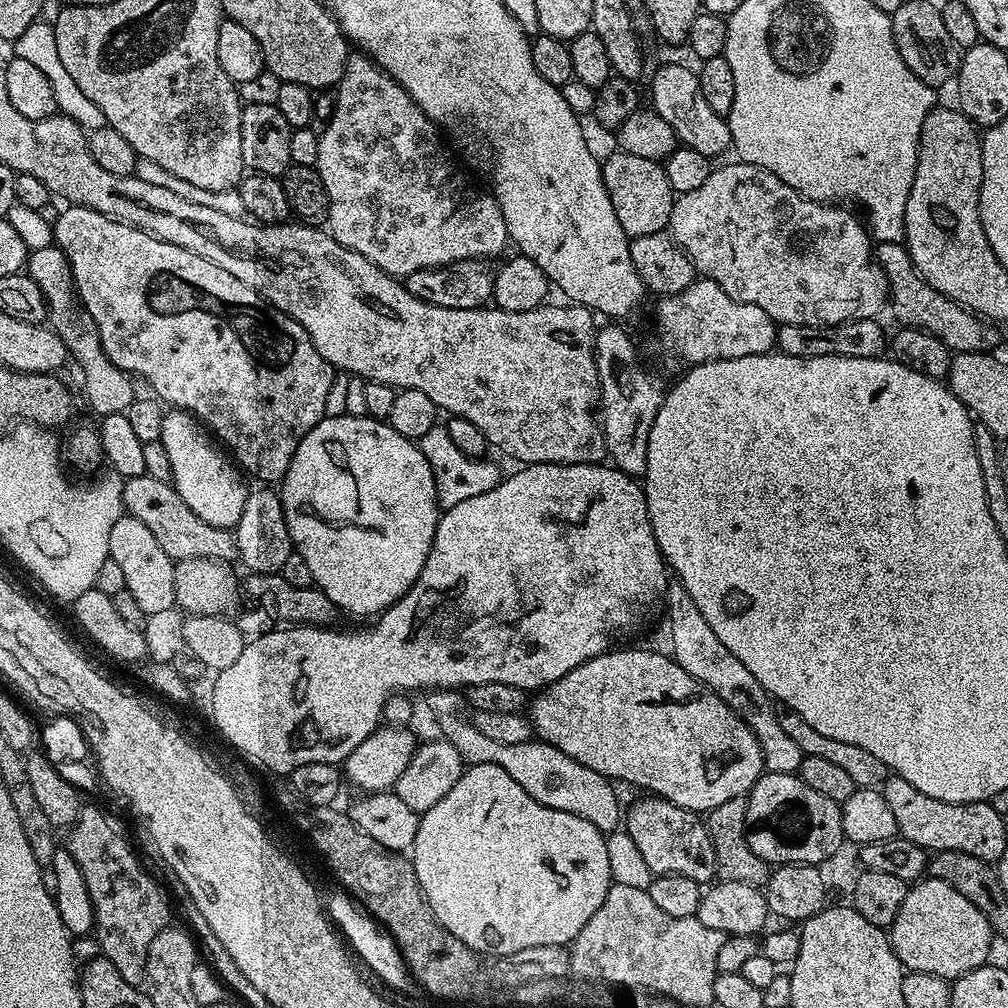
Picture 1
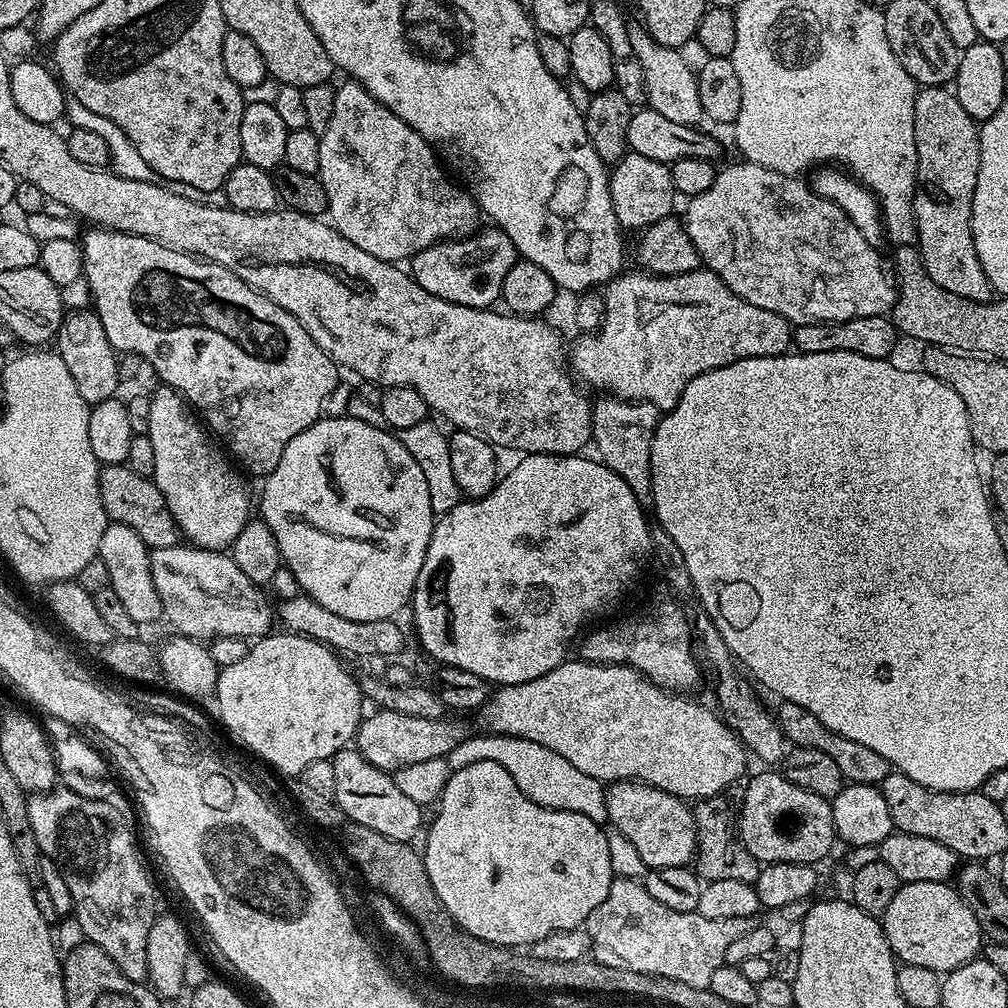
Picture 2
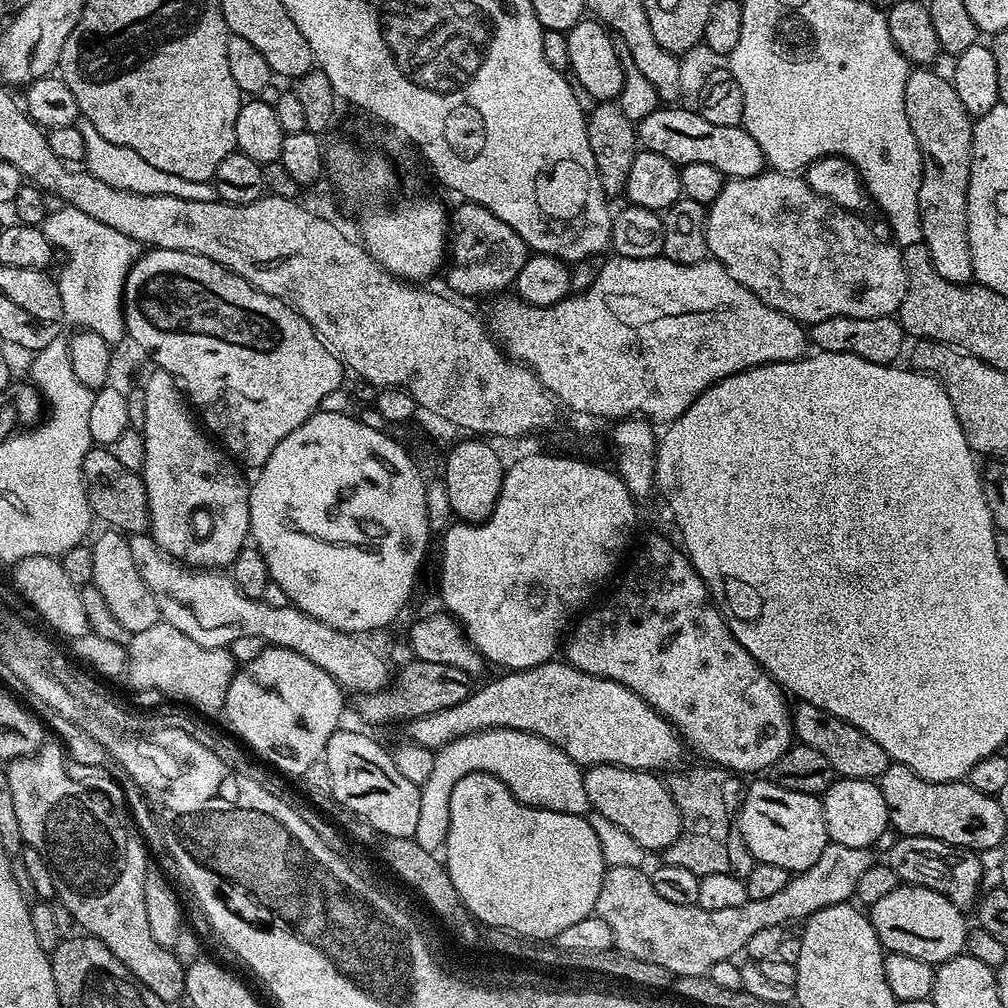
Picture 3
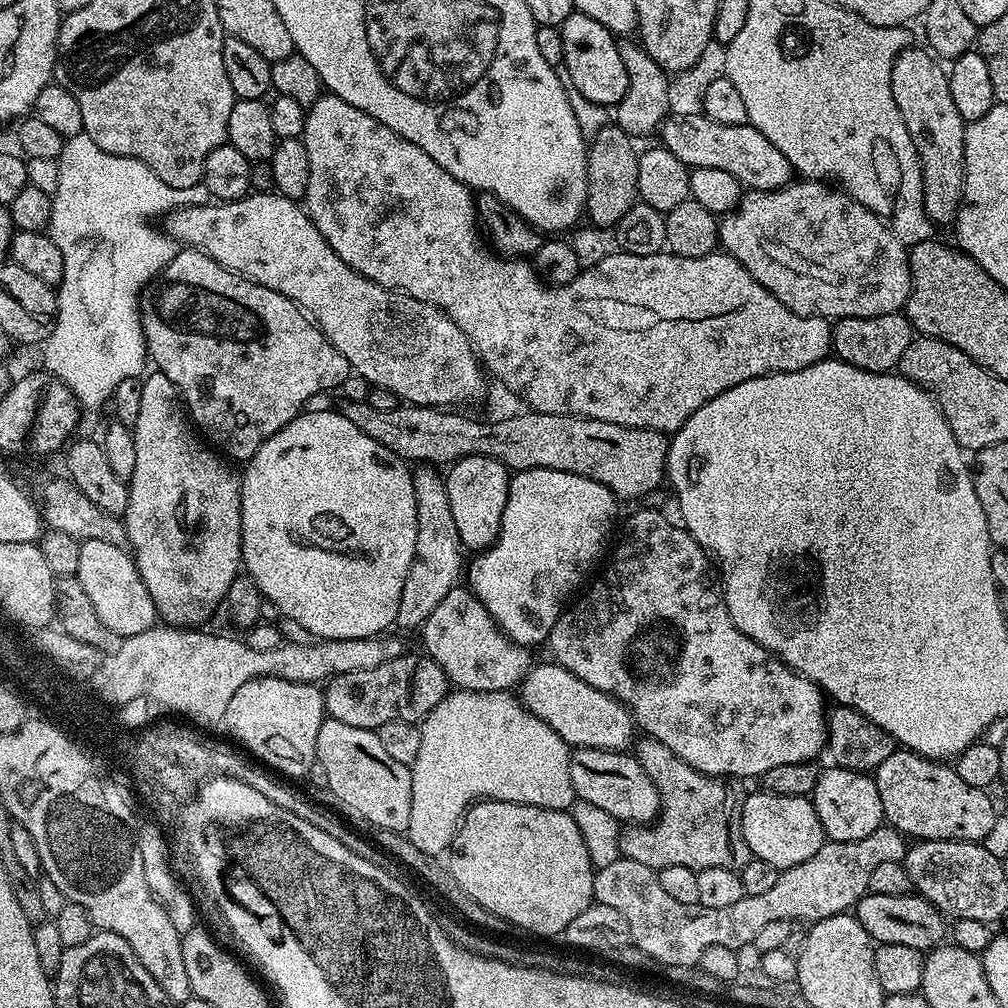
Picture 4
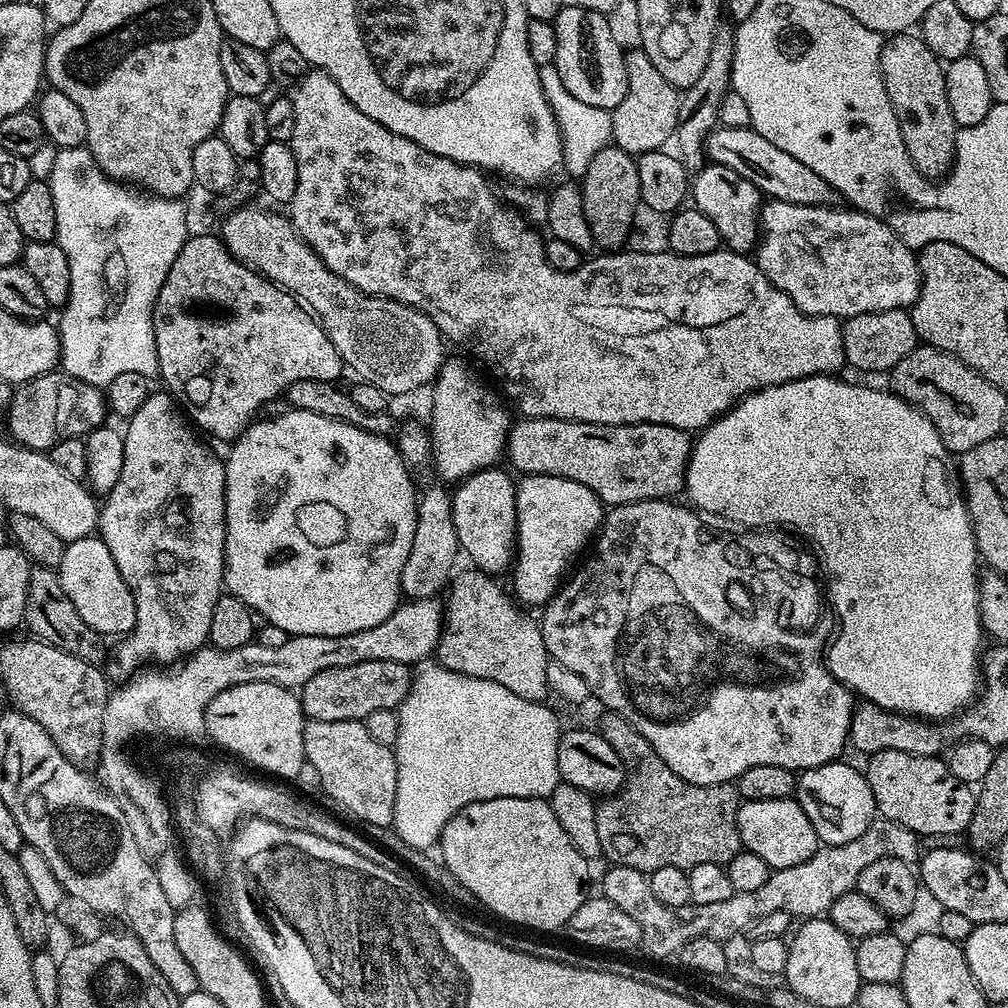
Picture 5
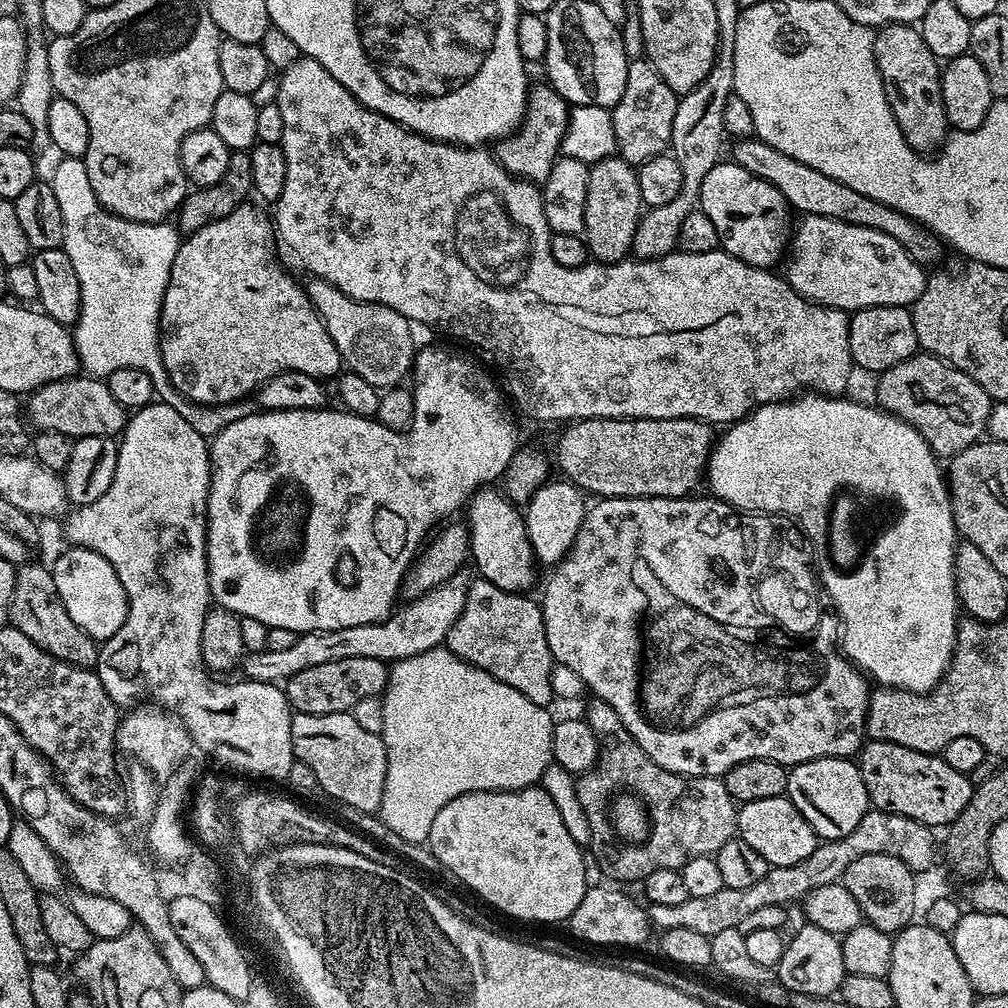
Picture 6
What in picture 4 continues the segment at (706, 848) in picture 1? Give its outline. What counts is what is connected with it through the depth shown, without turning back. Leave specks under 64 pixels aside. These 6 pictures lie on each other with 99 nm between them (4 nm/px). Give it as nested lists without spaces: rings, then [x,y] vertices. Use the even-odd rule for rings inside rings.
[[[575,749],[570,755],[570,782],[574,782],[577,800],[599,806],[615,820],[627,822],[632,826],[647,825],[660,810],[660,795],[654,782],[650,782],[646,770],[642,770],[635,755],[627,751]]]

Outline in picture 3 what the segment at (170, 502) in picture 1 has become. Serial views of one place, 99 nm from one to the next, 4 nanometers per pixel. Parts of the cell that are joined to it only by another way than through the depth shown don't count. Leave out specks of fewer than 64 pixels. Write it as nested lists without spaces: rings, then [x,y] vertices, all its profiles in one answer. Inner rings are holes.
[[[93,446],[82,462],[84,489],[92,507],[93,517],[109,529],[125,534],[144,534],[149,531],[148,499],[143,475],[126,470],[111,450],[104,446]]]

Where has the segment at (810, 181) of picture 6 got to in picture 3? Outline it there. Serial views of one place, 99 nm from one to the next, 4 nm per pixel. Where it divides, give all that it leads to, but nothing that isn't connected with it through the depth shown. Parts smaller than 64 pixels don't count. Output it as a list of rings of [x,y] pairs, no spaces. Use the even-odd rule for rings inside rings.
[[[661,106],[654,114],[646,114],[638,122],[638,140],[643,151],[662,154],[662,158],[670,158],[677,166],[690,162],[706,162],[706,166],[714,166],[726,178],[754,178],[765,171],[764,155],[750,138],[745,128],[734,126],[714,126],[700,116],[699,111],[688,108],[672,108],[676,106]]]

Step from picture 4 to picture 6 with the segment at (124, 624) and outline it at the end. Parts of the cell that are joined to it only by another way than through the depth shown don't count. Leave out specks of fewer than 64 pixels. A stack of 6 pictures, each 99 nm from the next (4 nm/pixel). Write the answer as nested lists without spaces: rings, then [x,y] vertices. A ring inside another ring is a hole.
[[[68,546],[65,549],[65,552],[56,561],[51,561],[50,564],[54,586],[58,586],[62,606],[66,606],[66,614],[70,614],[70,618],[74,618],[74,622],[78,622],[78,626],[82,626],[82,630],[86,630],[86,634],[90,634],[93,640],[97,642],[106,641],[114,634],[118,634],[118,630],[128,617],[126,590],[114,570],[114,566],[110,566],[110,562],[106,562],[106,558],[102,558],[102,554],[79,546]]]

